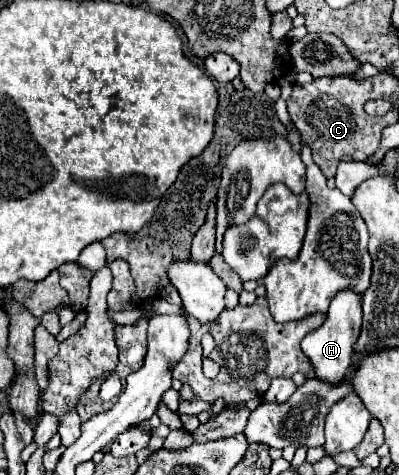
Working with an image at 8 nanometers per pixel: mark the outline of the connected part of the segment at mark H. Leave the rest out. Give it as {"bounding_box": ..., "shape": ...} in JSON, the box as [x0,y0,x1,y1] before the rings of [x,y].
{"bounding_box":[302,291,362,385],"shape":[[[340,291],[340,295],[336,295],[332,299],[326,315],[328,317],[322,323],[322,327],[304,337],[302,353],[312,363],[316,379],[320,379],[324,383],[330,383],[330,385],[338,385],[346,379],[348,367],[352,365],[354,343],[360,335],[360,325],[362,325],[362,299],[352,291]]]}

